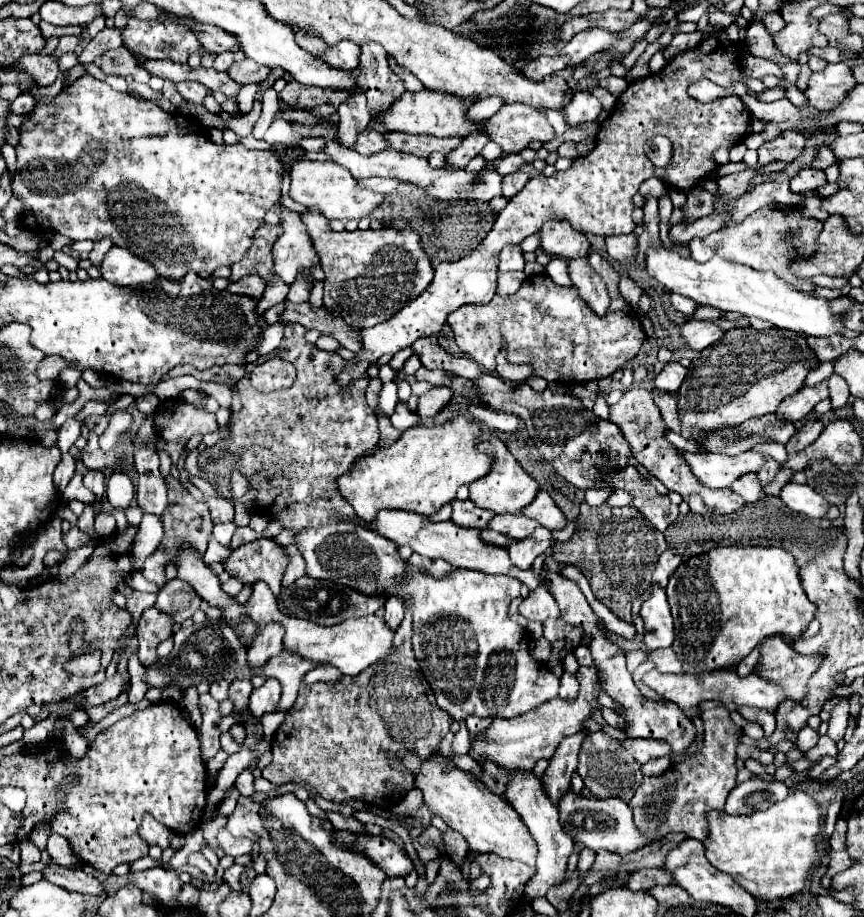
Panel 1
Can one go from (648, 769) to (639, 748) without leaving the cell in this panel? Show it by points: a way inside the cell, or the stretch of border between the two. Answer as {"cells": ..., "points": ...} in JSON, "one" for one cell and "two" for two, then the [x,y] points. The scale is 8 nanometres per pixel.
{"cells":"two","points":[[641,764],[645,764],[649,761],[652,761],[653,759],[663,758],[665,757],[665,755],[672,754]]}

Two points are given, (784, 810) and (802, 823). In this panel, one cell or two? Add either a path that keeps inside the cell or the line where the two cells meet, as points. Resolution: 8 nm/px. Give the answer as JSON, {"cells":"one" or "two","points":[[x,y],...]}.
{"cells":"one","points":[[794,820]]}

